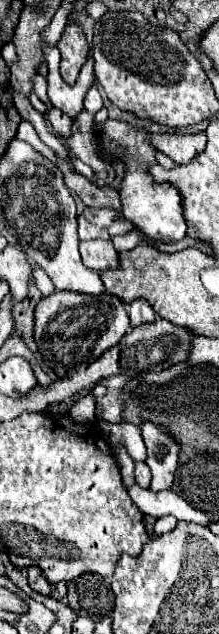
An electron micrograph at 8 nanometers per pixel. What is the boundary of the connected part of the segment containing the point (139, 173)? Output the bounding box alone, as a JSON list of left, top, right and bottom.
[96,120,186,242]

